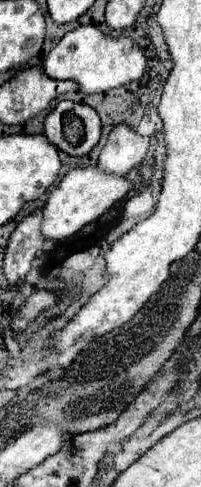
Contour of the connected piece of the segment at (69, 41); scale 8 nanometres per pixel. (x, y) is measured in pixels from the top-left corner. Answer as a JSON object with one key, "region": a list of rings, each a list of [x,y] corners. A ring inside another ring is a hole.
{"region":[[[87,24],[67,32],[43,60],[43,70],[55,80],[75,80],[87,94],[107,92],[139,80],[145,72],[147,58],[129,36],[103,34],[97,26]]]}

